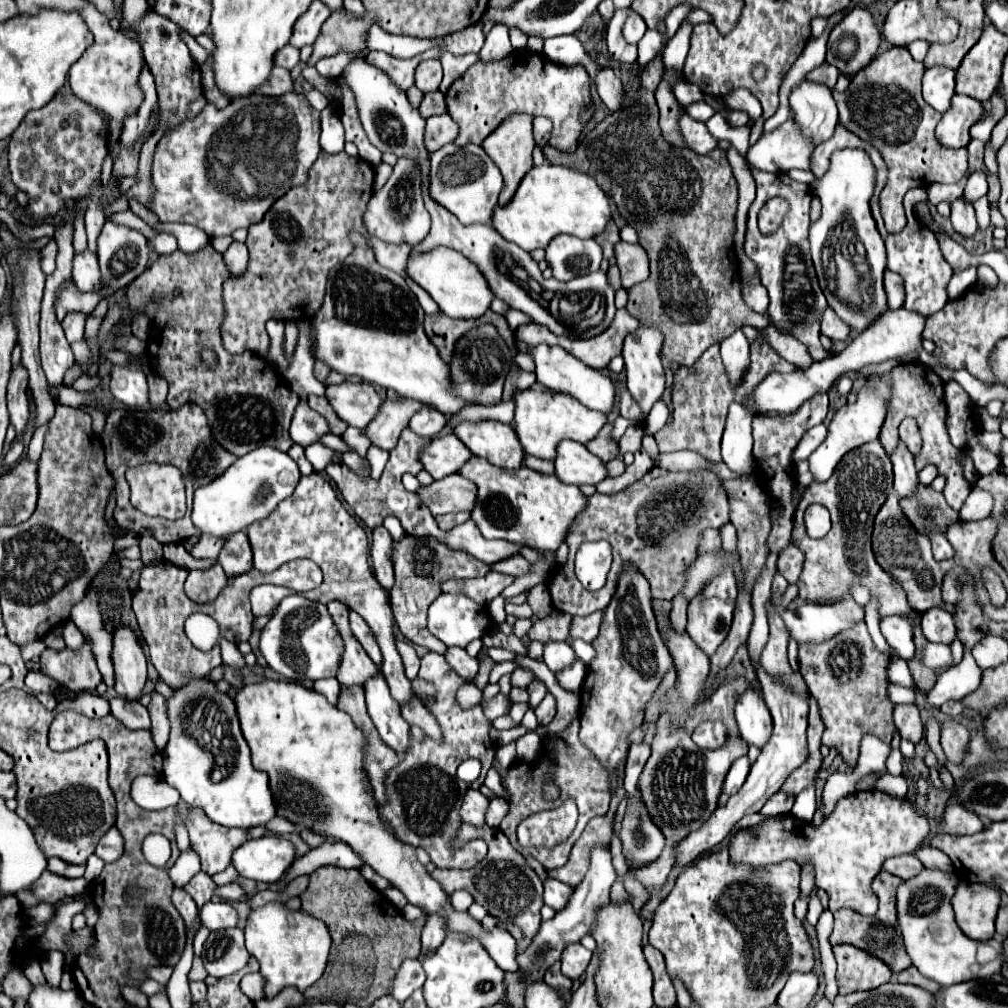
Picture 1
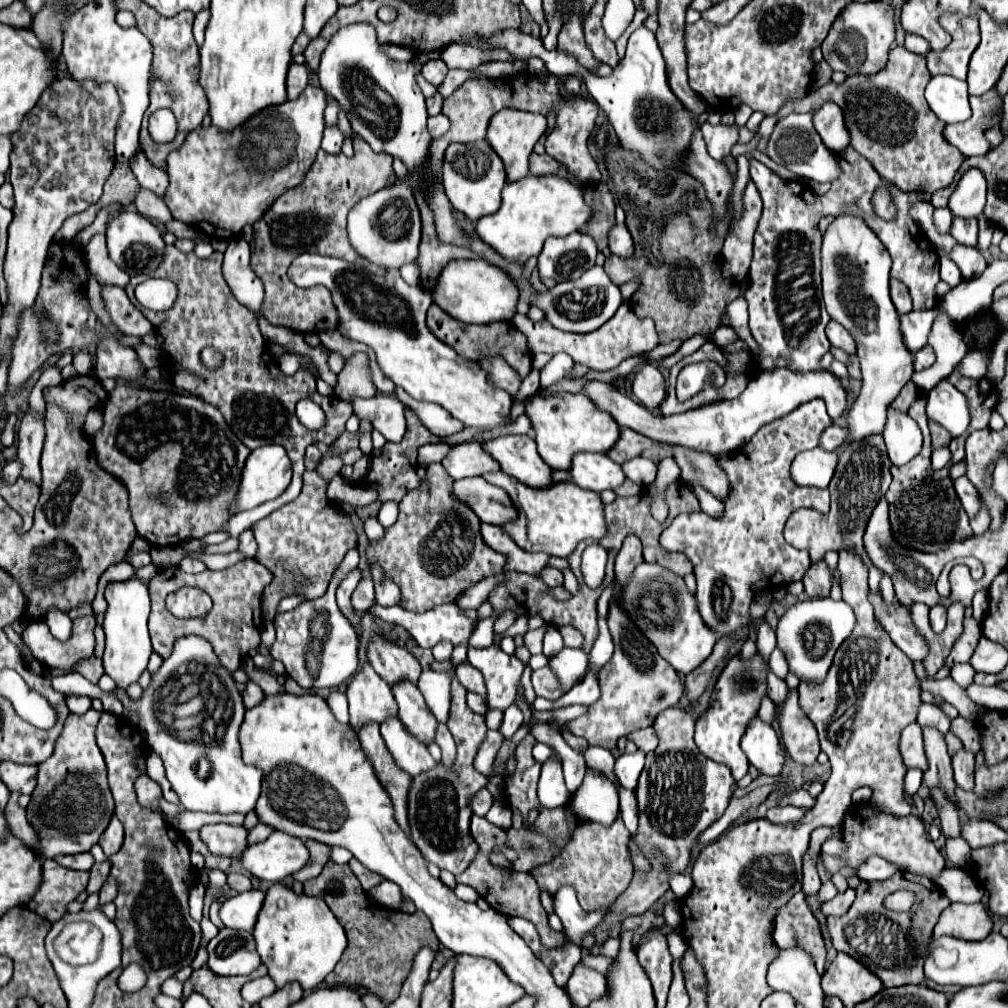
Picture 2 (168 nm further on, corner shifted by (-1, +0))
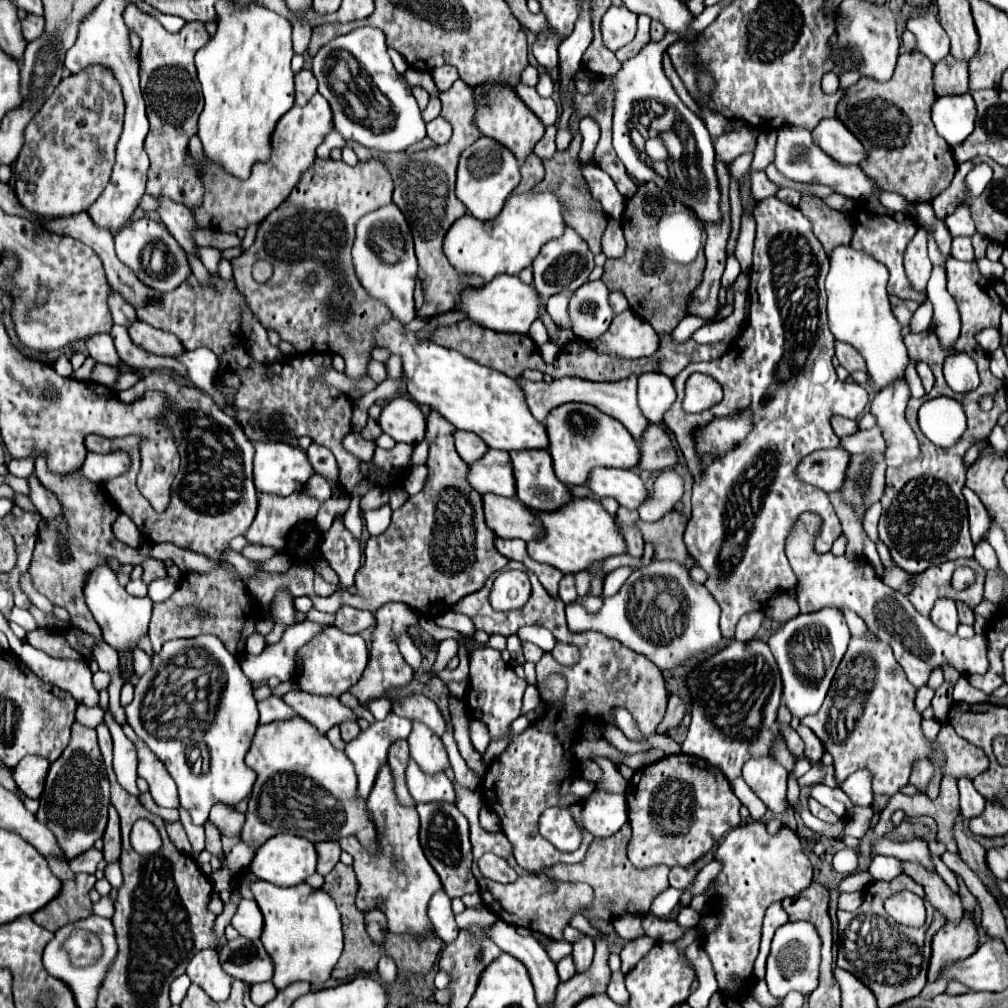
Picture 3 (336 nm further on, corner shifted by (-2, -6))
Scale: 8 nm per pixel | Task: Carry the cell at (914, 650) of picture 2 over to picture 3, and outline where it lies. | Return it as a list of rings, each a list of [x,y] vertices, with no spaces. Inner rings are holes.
[[[801,513],[795,521],[789,537],[787,537],[787,559],[797,575],[797,603],[801,613],[813,613],[825,607],[835,607],[839,611],[851,609],[857,613],[869,627],[869,631],[883,643],[893,649],[897,663],[903,667],[907,679],[915,687],[923,687],[929,679],[929,673],[939,665],[951,665],[961,675],[985,673],[987,663],[987,641],[983,635],[975,635],[971,639],[959,639],[957,635],[949,635],[933,625],[931,619],[919,615],[911,601],[885,585],[877,575],[873,565],[865,557],[849,559],[845,555],[825,553],[819,555],[813,549],[813,543],[821,529],[821,517],[817,513]]]

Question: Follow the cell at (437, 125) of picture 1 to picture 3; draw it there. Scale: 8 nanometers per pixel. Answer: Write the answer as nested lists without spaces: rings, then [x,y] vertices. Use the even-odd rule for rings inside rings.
[[[437,117],[431,123],[427,123],[427,137],[431,137],[435,143],[443,145],[451,139],[451,125],[443,117]]]

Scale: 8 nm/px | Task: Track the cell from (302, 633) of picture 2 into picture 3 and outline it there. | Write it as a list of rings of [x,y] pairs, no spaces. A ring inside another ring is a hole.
[[[329,625],[317,637],[313,637],[313,641],[301,647],[301,653],[297,653],[297,683],[307,693],[339,697],[359,681],[367,663],[369,663],[369,651],[363,637],[347,635],[337,627]]]

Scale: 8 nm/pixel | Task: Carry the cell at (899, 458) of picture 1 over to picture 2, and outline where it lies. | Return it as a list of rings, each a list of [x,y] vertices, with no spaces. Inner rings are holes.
[[[892,409],[888,411],[884,441],[888,447],[888,457],[896,467],[906,465],[922,449],[922,433],[916,421],[906,413],[898,413]]]

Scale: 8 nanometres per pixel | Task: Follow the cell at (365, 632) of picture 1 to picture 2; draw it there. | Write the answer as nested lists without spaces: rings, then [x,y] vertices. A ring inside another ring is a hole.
[[[372,635],[368,641],[368,661],[372,663],[374,671],[386,681],[396,683],[400,675],[408,675],[414,683],[420,677],[420,663],[416,657],[412,657],[404,647],[398,647],[390,641],[386,641],[382,635]]]

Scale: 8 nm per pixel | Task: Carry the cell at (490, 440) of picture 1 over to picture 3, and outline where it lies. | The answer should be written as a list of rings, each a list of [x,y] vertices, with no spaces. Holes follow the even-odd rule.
[[[547,451],[511,453],[511,461],[517,481],[517,497],[527,507],[537,511],[557,511],[573,501],[567,485],[557,481]]]

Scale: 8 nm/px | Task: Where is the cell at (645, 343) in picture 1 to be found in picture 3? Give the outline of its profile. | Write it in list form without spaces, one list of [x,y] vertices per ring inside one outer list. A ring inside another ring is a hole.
[[[647,373],[645,377],[639,377],[637,397],[639,409],[649,419],[649,423],[661,423],[663,415],[673,405],[677,393],[669,377],[661,373]]]

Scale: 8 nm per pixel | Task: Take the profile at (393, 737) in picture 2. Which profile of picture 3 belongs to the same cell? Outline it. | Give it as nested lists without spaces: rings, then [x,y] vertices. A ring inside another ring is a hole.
[[[409,761],[407,769],[407,785],[409,793],[417,803],[455,803],[455,789],[451,779],[445,773],[437,773],[437,777],[429,777]]]

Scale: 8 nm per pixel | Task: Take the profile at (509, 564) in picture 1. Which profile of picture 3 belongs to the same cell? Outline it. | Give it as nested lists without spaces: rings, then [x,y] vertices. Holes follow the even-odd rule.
[[[565,575],[561,579],[559,597],[563,599],[563,603],[575,603],[577,601],[577,589],[575,589],[575,577],[573,575]]]

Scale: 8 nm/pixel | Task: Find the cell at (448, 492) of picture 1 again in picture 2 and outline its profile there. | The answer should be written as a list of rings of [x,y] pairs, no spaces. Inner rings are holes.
[[[482,477],[454,481],[452,497],[470,507],[472,511],[476,511],[476,515],[484,523],[502,525],[516,517],[516,509],[512,507],[506,491],[486,483]]]

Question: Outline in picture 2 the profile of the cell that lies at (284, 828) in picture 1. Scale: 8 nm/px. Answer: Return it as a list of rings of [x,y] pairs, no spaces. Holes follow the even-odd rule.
[[[258,823],[250,833],[248,833],[248,843],[260,843],[260,841],[266,841],[270,835],[272,835],[274,827],[266,825],[266,823]]]

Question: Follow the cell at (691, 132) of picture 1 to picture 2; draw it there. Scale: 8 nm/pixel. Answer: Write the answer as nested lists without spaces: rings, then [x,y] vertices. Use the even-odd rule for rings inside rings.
[[[708,121],[702,123],[702,135],[706,141],[706,149],[712,159],[722,159],[730,153],[732,145],[738,141],[738,127],[736,125],[710,125]]]

